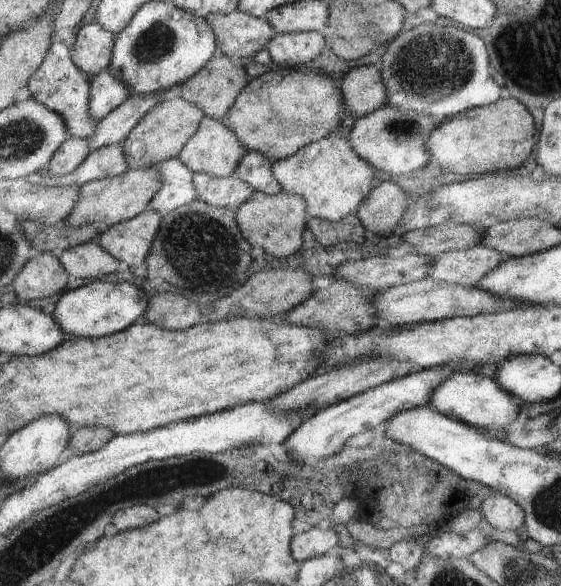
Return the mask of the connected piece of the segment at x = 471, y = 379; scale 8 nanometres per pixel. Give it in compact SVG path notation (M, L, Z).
M471 370L455 371L446 381L436 386L430 396L430 404L437 412L448 415L449 418L472 427L500 432L517 420L521 406L517 397L505 392L493 379L475 374Z

